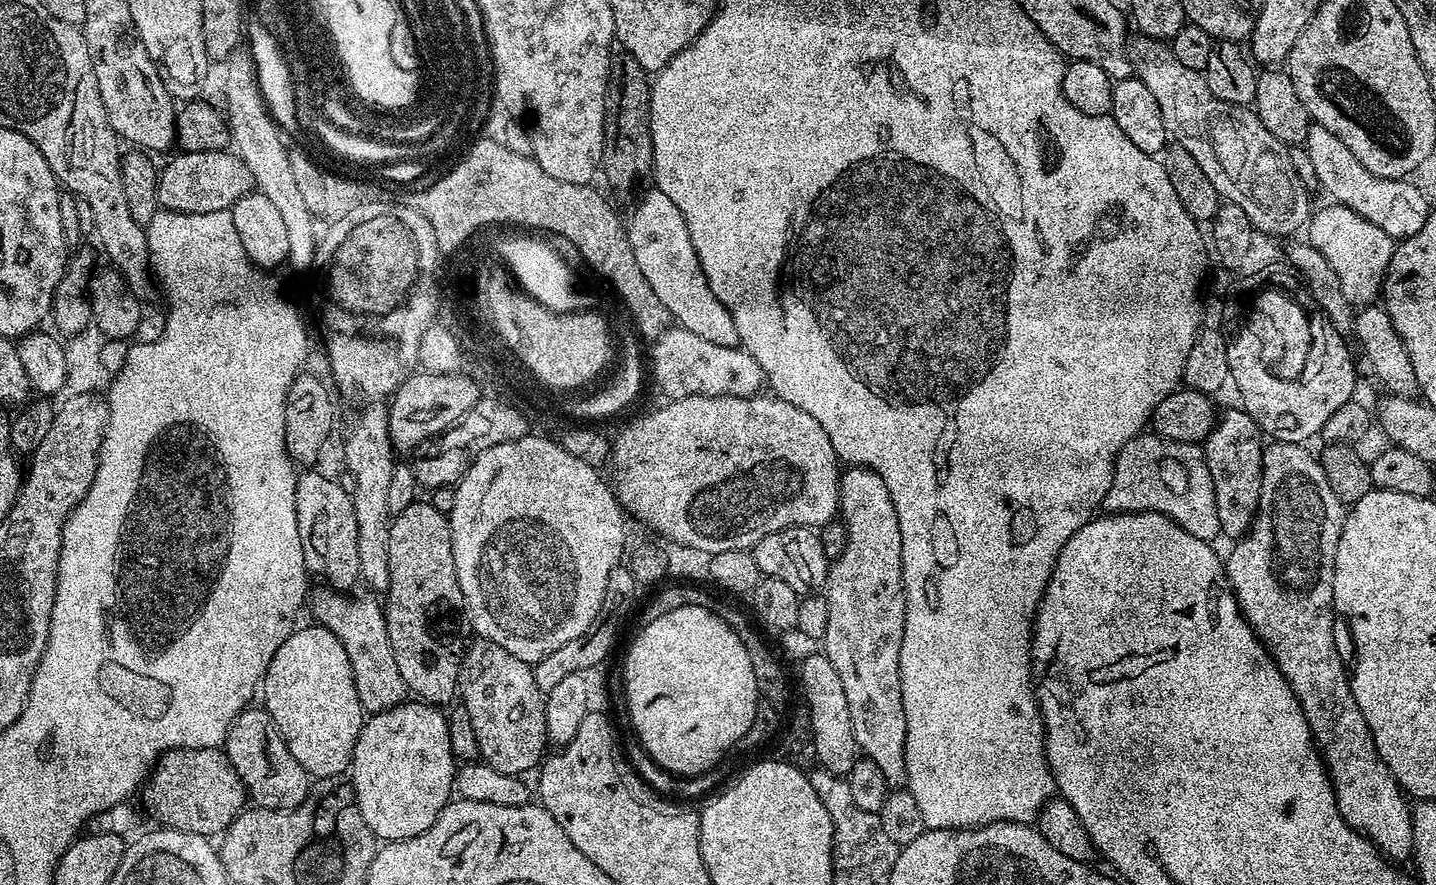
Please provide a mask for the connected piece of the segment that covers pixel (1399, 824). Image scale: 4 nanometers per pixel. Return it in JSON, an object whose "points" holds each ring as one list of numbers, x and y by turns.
{"points":[[1272,442,1264,449,1264,469,1262,470,1262,490,1260,491,1260,507,1256,510,1256,516,1252,519,1250,530,1235,541,1236,544,1229,550,1228,556,1224,560,1224,574,1226,583,1232,590,1236,602,1240,606,1241,613,1248,625,1251,626,1256,637,1259,638,1264,648,1272,655,1272,660,1278,666,1278,670,1288,679,1288,685,1292,687,1292,692,1298,698,1302,706,1304,716,1308,719,1308,725,1312,731,1312,739,1322,749,1324,763,1328,774,1332,778,1332,788,1336,792,1336,805,1342,814,1342,818,1356,831,1364,833,1381,853,1389,861,1401,862,1412,856,1412,808,1410,800,1402,791,1399,782,1394,778,1394,774,1382,762,1378,750,1374,746,1374,738,1366,726,1366,718,1362,718,1362,710,1358,710,1358,702,1354,702,1354,694,1350,690,1348,673,1345,669,1342,658,1336,649,1336,639,1334,638,1334,613,1332,611,1332,595,1334,594,1334,558,1338,550,1338,538,1342,538,1342,526,1346,515,1346,505,1330,490,1330,482,1326,482,1326,474,1322,470,1319,459,1315,455,1311,456,1307,452,1304,444,1290,444,1287,442]]}

